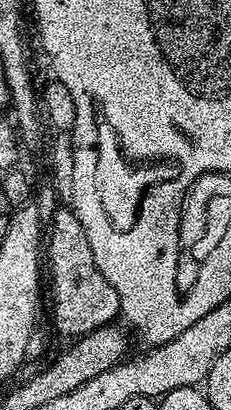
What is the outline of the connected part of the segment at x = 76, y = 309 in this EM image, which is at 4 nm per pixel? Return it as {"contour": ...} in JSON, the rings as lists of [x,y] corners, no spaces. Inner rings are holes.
{"contour":[[[57,207],[50,217],[46,228],[46,308],[52,311],[52,324],[67,338],[79,338],[98,330],[102,326],[113,323],[116,315],[121,315],[122,305],[118,302],[118,290],[102,278],[102,270],[98,270],[98,262],[94,262],[94,253],[90,250],[90,241],[86,239],[86,230],[82,230],[82,222],[71,207]]]}

